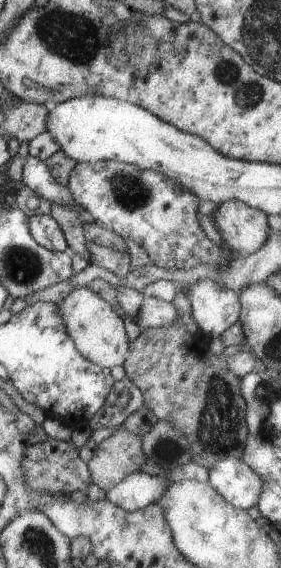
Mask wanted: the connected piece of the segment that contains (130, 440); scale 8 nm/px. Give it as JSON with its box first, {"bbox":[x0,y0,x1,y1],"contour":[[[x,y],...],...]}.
{"bbox":[87,426,145,491],"contour":[[[121,426],[98,444],[95,455],[87,463],[87,470],[92,483],[108,491],[125,476],[141,471],[145,462],[142,436],[131,434]]]}

